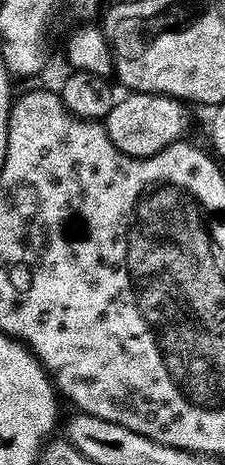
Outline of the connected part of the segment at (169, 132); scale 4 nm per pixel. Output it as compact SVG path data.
M137 91L127 92L125 96L123 101L122 98L115 100L112 111L104 119L108 135L121 153L127 153L130 157L151 157L174 141L183 140L185 133L182 132L185 131L190 117L186 114L187 106L179 98L167 97L164 93L139 93Z

